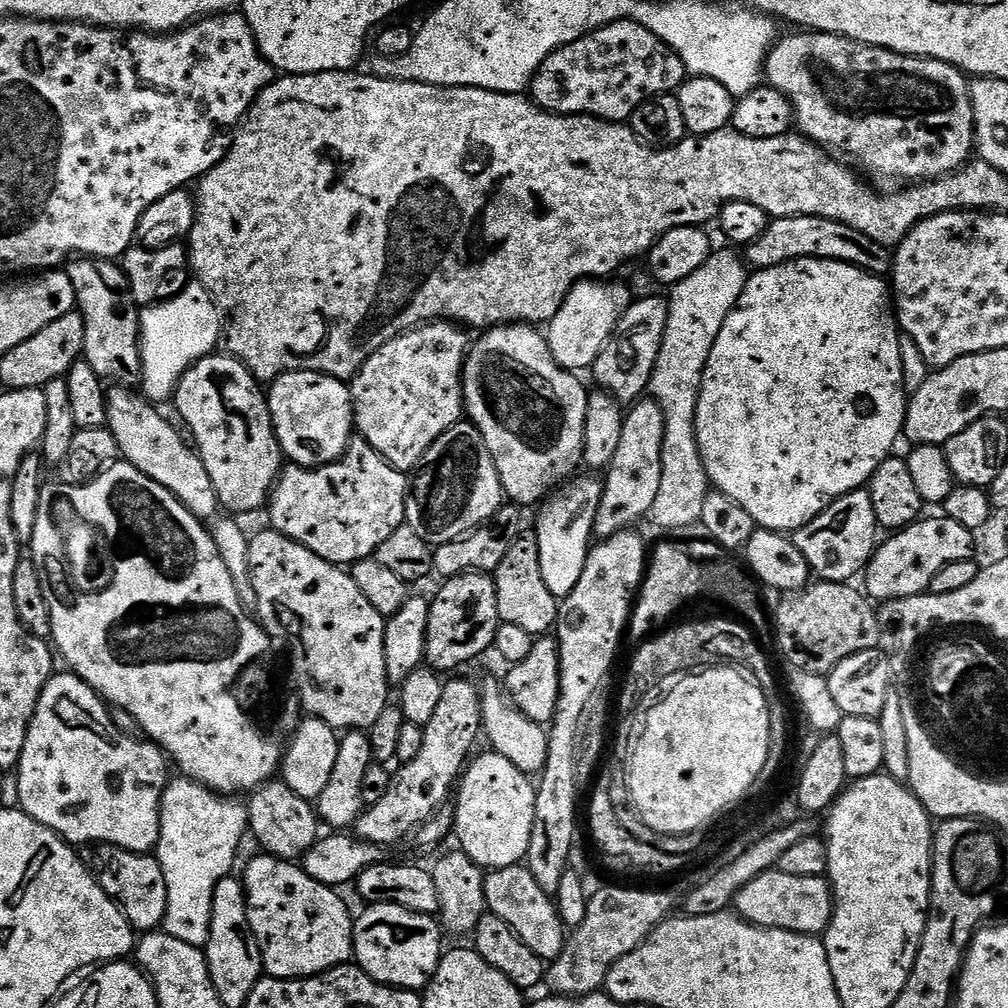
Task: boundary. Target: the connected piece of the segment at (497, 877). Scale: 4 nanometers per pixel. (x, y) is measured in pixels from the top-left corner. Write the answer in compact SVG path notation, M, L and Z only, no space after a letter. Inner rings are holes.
M515 864L509 868L491 869L484 876L484 896L487 911L491 915L502 918L502 922L506 922L506 926L510 926L510 930L514 930L514 934L518 934L518 938L522 938L522 942L526 942L526 946L530 946L530 950L534 950L534 954L538 954L538 958L551 962L558 958L558 954L562 954L566 929L556 909L555 899L548 896L546 890L542 890L542 886L538 886L538 882L534 882L534 874L530 874L527 866Z

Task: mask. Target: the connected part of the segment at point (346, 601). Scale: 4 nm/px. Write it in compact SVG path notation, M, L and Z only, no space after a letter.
M265 530L265 532L258 533L257 536L253 535L248 542L248 565L250 566L250 578L252 579L254 594L256 595L255 615L258 617L259 623L273 641L281 640L288 647L290 655L296 656L299 652L304 655L304 668L308 671L308 676L313 680L313 684L312 688L302 689L300 697L298 697L303 711L309 717L326 722L331 728L337 730L367 730L372 728L374 722L378 722L382 710L389 707L390 704L390 700L388 700L390 685L388 683L388 675L386 674L384 654L384 626L386 617L378 614L378 610L374 610L374 606L370 606L370 602L366 602L366 594L362 594L362 590L358 590L358 586L354 586L351 575L343 567L318 558L318 554L306 550L306 546L302 546L298 542L286 538L281 532Z

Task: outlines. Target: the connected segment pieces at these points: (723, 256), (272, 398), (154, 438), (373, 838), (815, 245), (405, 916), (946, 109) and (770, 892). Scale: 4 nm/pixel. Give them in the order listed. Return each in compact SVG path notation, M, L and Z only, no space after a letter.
M713 251L708 260L694 270L694 274L671 285L669 292L672 293L666 296L666 330L648 383L651 399L664 415L662 482L650 513L650 520L660 528L699 525L702 506L710 491L708 475L696 446L696 407L702 374L710 358L710 350L714 350L718 330L722 330L722 322L738 302L750 275L745 261L737 253L736 256L732 252Z
M287 372L271 381L266 399L283 459L299 468L321 468L339 460L354 439L352 389L321 372Z
M109 387L106 397L106 426L114 434L114 442L118 442L121 457L127 463L133 464L142 474L146 474L146 478L170 490L170 494L174 494L174 498L178 498L178 502L182 502L182 506L186 506L186 510L190 510L201 522L208 522L208 519L211 521L217 515L215 512L218 512L220 503L212 489L210 476L206 474L206 466L202 466L199 452L190 447L185 437L185 441L180 437L181 429L172 428L171 422L162 413L155 412L152 409L155 407L131 387Z
M449 679L442 690L442 698L430 722L423 725L424 745L414 762L400 764L395 769L390 790L377 804L370 804L360 813L354 825L357 837L366 843L389 846L413 835L416 829L432 819L449 803L462 773L473 755L472 747L482 736L480 701L482 692L468 680Z
M817 216L775 217L766 226L766 230L762 230L762 238L754 238L754 242L747 244L742 256L747 267L752 270L782 266L786 262L802 258L846 262L881 278L887 277L892 270L892 256L889 249L866 238L866 234L862 234L842 222L834 222L830 218L818 218Z
M374 904L363 910L365 912L361 916L355 917L352 929L352 950L355 963L359 968L372 980L377 980L380 984L388 984L391 988L407 988L409 990L427 988L442 955L442 947L440 948L441 925L431 916L423 916L393 904Z
M800 30L795 34L797 36L788 36L785 40L784 37L777 39L776 43L772 45L772 51L768 53L768 58L764 61L762 76L766 81L767 87L781 92L792 103L792 115L799 135L811 140L813 144L827 150L829 153L837 152L838 155L845 156L848 160L853 160L869 176L867 179L873 185L888 184L891 180L904 180L900 182L938 180L941 176L948 176L952 172L957 172L958 169L963 168L968 163L974 152L976 127L974 126L974 116L972 114L970 80L959 68L941 60L928 60L925 56L907 56L901 52L891 52L885 48L859 44L856 40L851 40L845 36L835 36L829 32Z
M778 870L764 872L738 890L734 911L741 920L757 924L759 928L781 928L803 936L819 937L832 920L832 885L824 876L794 878L794 874L782 874Z

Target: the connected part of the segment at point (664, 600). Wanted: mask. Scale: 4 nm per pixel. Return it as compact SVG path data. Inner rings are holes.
M660 544L653 552L651 549L650 563L638 589L638 599L630 613L630 636L636 642L643 641L649 634L667 625L679 608L684 608L695 600L713 600L716 604L725 604L732 611L729 613L733 617L747 624L753 633L760 634L767 624L769 627L770 620L769 617L768 620L764 617L764 608L760 605L753 577L743 567L740 568L735 568L732 564L719 564L716 560L699 560L676 544Z

